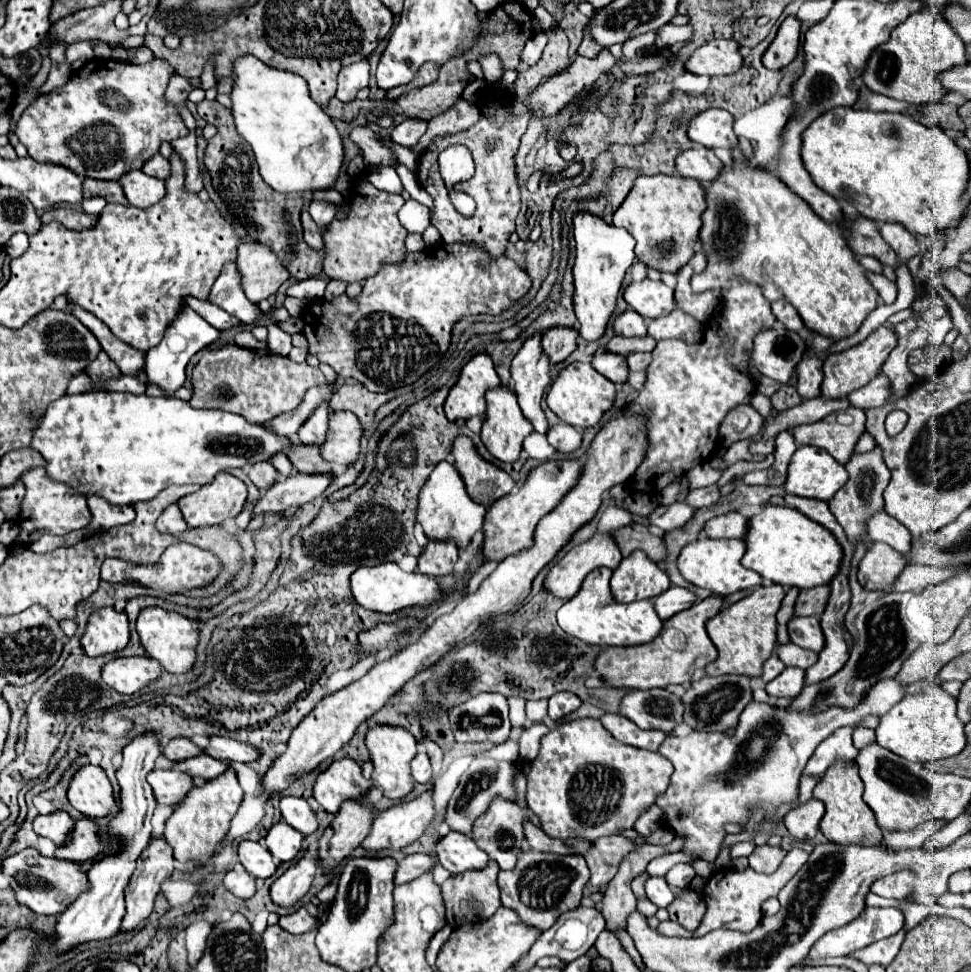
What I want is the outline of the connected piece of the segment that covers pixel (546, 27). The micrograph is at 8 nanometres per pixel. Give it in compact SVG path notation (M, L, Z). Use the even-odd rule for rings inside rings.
M538 6L534 11L533 11L534 15L539 19L539 21L541 22L541 31L543 33L546 33L547 31L549 31L554 23L554 19L551 16L551 14L549 14L546 9L542 6Z

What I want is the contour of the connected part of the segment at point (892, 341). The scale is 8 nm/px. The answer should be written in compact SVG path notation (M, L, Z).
M881 325L879 329L875 329L863 343L855 345L855 347L849 347L841 353L831 353L827 355L825 359L825 365L823 365L823 373L825 373L825 379L821 383L821 397L827 397L827 399L841 399L841 397L847 397L851 391L863 387L865 383L869 383L879 371L881 371L881 365L885 363L885 359L889 357L891 349L897 345L897 335L893 329Z

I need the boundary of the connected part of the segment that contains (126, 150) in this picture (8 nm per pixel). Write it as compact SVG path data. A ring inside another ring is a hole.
M163 59L145 65L115 63L115 69L105 67L101 61L89 61L71 75L67 85L41 95L23 111L15 129L17 137L35 161L65 165L81 177L119 179L131 169L141 169L143 163L159 151L163 141L173 141L189 133L177 109L165 101L165 89L173 73L171 65Z

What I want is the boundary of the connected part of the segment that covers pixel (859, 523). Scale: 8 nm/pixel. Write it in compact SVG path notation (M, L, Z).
M877 445L875 449L867 451L867 453L853 453L849 463L845 465L849 479L847 483L833 495L831 503L829 503L829 511L835 515L837 523L845 529L847 537L855 543L859 539L863 539L867 527L865 521L869 515L873 515L875 511L883 509L883 491L891 479L891 473L887 471L887 465L883 463L883 455L881 455L881 447Z

